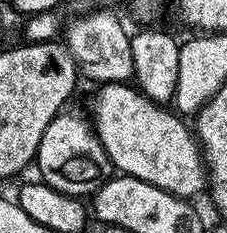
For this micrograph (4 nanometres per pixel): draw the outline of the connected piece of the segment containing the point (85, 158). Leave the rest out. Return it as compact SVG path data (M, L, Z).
M59 115L51 121L48 129L44 129L44 137L40 137L40 149L36 156L36 168L40 174L41 182L65 195L75 197L90 197L101 188L112 175L112 164L104 145L98 140L98 133L94 130L89 118L81 119L78 115Z

